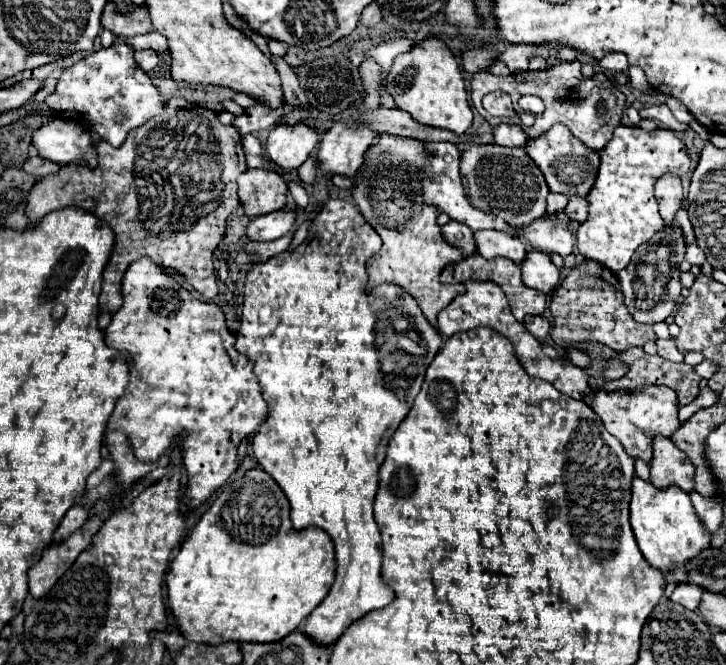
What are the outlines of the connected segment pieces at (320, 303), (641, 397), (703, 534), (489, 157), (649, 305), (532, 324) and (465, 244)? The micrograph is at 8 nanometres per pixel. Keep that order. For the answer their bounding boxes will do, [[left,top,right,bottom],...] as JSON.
[[236,200,442,646],[590,388,678,464],[630,478,710,584],[460,144,546,228],[618,228,686,324],[524,316,550,340],[442,222,474,256]]

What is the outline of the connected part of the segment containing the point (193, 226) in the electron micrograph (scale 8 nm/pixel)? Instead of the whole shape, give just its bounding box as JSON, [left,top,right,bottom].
[26,102,246,314]

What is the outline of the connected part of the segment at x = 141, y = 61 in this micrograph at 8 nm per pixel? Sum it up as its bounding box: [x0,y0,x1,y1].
[134,50,158,72]

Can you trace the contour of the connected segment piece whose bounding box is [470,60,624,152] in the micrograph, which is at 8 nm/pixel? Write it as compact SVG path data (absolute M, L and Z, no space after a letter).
M562 62L562 64L556 64L554 68L548 68L548 70L542 70L542 72L518 72L514 76L492 76L488 72L476 72L472 76L472 86L474 86L474 106L476 110L492 124L500 124L502 118L494 118L490 116L484 108L482 108L482 96L492 92L492 90L502 90L506 94L510 94L512 98L512 104L514 108L518 108L518 98L524 96L524 94L534 94L534 96L540 96L546 104L546 110L544 114L536 114L536 122L534 126L526 128L526 126L520 126L530 138L536 138L540 134L544 134L550 126L554 124L566 124L570 128L570 132L582 140L588 148L600 152L608 140L612 138L612 132L620 126L620 120L622 120L622 112L624 112L624 94L604 76L604 74L594 74L592 78L584 78L582 72L580 72L580 62Z

